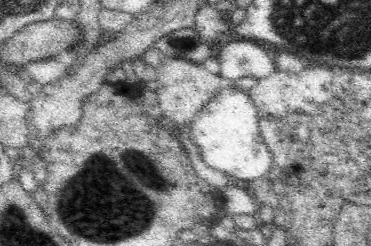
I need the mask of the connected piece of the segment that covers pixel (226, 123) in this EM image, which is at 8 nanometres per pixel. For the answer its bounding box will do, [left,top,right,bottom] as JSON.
[187,84,274,183]

